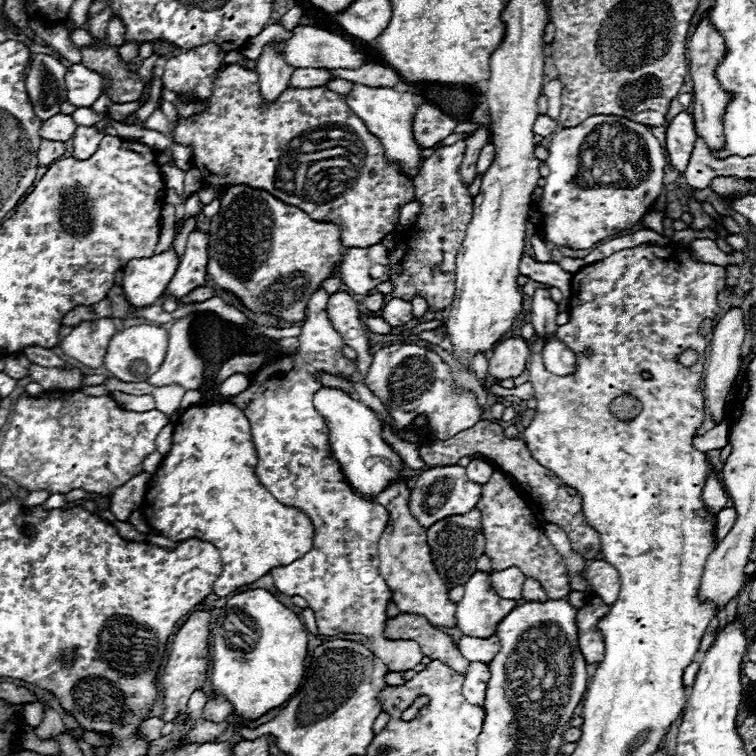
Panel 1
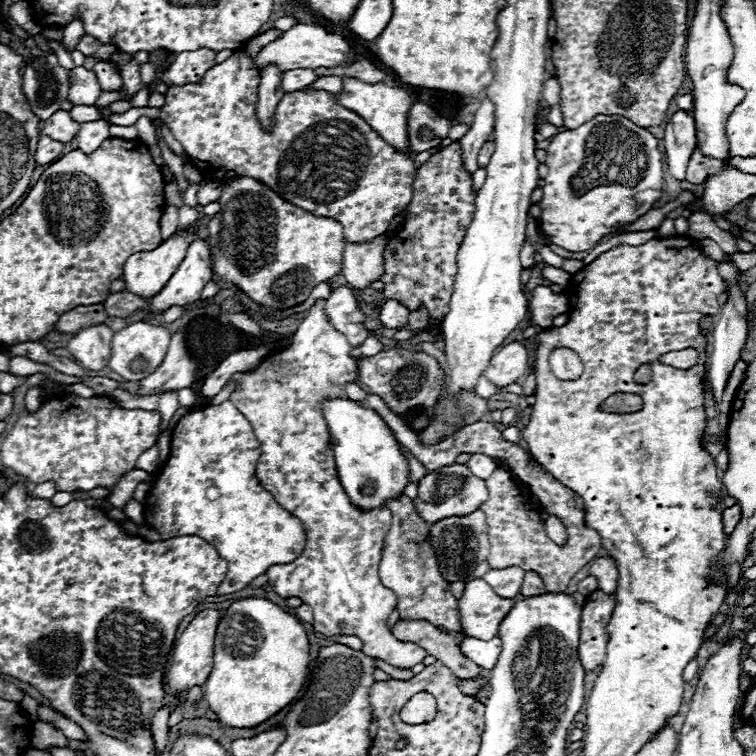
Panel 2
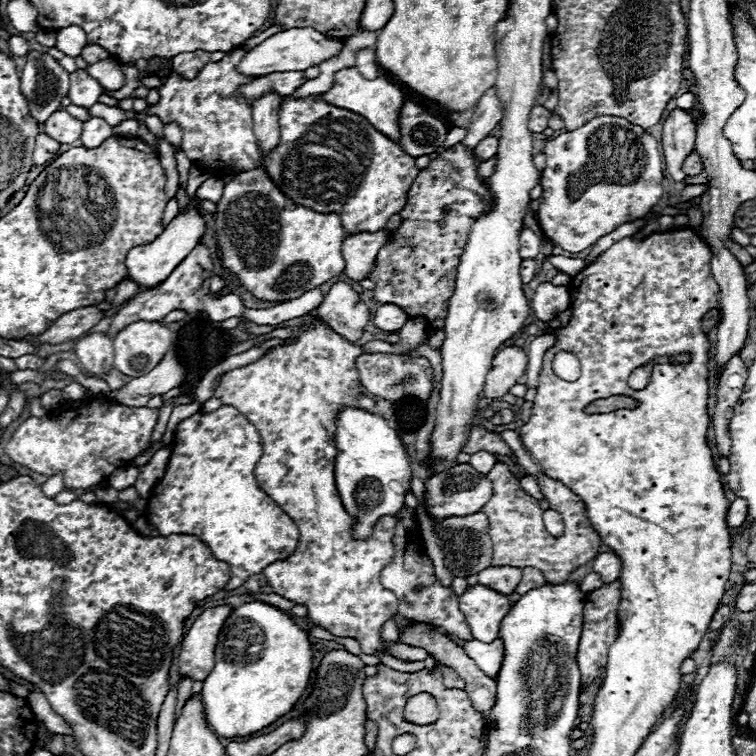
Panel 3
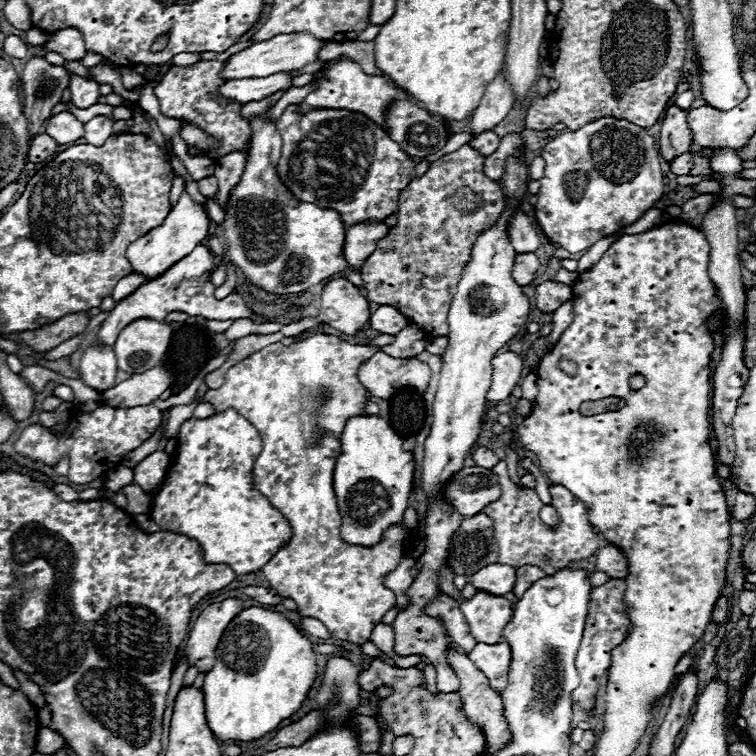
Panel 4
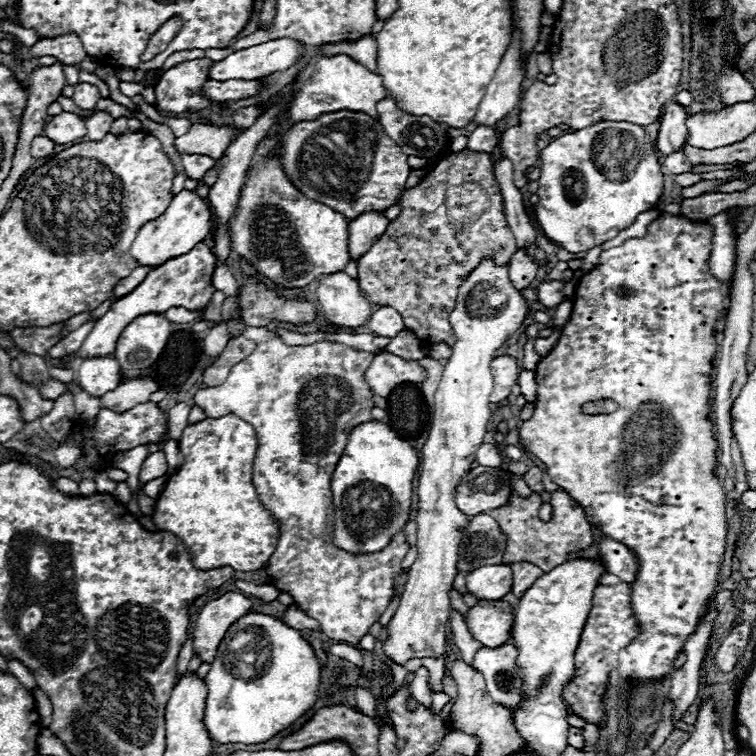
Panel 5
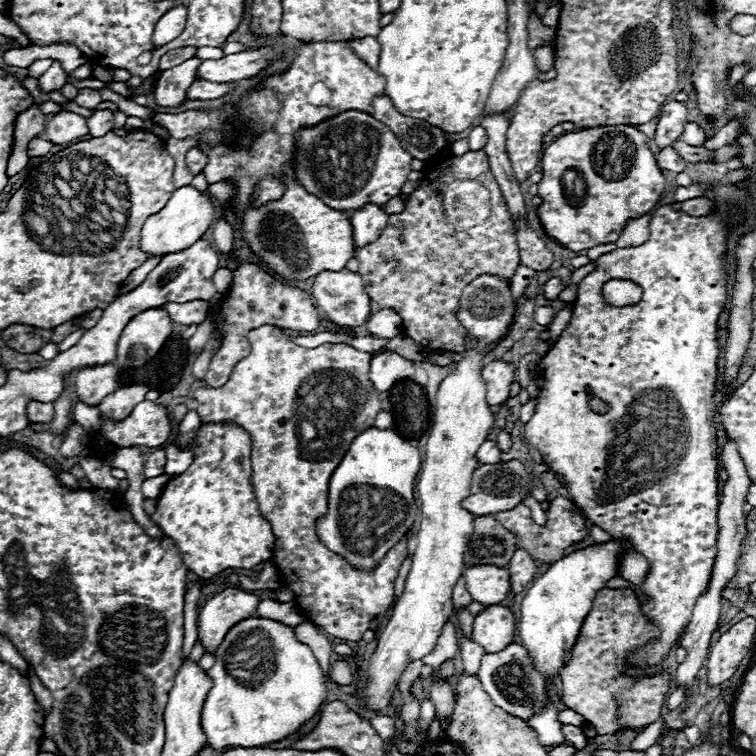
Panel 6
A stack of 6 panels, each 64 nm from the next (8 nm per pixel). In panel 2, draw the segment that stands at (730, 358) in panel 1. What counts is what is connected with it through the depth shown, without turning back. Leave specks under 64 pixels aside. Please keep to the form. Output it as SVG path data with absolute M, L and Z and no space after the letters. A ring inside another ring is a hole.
M724 262L724 264L718 264L718 272L720 276L724 278L726 282L726 288L730 288L728 292L728 302L726 306L722 308L720 312L720 320L712 332L712 340L710 340L710 358L708 358L708 368L706 368L706 378L708 378L708 386L710 386L710 392L712 392L712 400L714 404L718 406L722 396L724 396L724 388L726 388L726 382L728 382L728 376L732 374L736 362L740 360L740 352L746 344L746 332L748 332L748 322L746 322L746 300L744 300L744 294L740 292L738 284L736 284L736 278L738 278L738 268L732 266L730 262Z

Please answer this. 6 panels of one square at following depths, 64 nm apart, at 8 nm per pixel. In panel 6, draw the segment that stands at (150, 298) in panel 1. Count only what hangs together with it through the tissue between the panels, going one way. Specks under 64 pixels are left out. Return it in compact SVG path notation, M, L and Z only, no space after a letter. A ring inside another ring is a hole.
M182 186L174 190L172 198L158 214L150 216L144 222L144 228L140 232L140 250L148 252L150 256L166 256L170 252L180 252L184 248L190 248L196 240L200 240L206 234L214 218L216 218L216 208L212 200L204 192L198 192L192 186Z

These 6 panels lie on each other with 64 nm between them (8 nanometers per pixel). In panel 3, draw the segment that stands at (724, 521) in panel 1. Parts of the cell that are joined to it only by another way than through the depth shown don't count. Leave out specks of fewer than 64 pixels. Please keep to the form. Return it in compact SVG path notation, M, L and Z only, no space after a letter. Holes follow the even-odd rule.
M736 498L736 500L730 504L730 508L728 508L726 524L728 524L728 528L732 530L732 528L742 526L744 520L746 520L746 502L744 502L742 498Z

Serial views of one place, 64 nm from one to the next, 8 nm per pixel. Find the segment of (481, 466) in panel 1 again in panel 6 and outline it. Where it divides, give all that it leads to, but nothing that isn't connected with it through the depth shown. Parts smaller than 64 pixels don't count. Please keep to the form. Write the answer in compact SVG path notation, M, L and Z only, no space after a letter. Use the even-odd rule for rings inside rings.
M486 440L478 452L476 452L476 458L480 464L498 464L500 462L500 448L496 442L492 440Z

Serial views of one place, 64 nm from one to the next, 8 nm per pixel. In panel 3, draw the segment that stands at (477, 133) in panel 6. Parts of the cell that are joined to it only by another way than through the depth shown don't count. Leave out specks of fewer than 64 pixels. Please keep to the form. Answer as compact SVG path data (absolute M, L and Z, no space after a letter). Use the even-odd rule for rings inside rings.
M486 136L478 146L476 146L476 156L484 162L484 160L490 160L498 150L498 138L494 136Z

